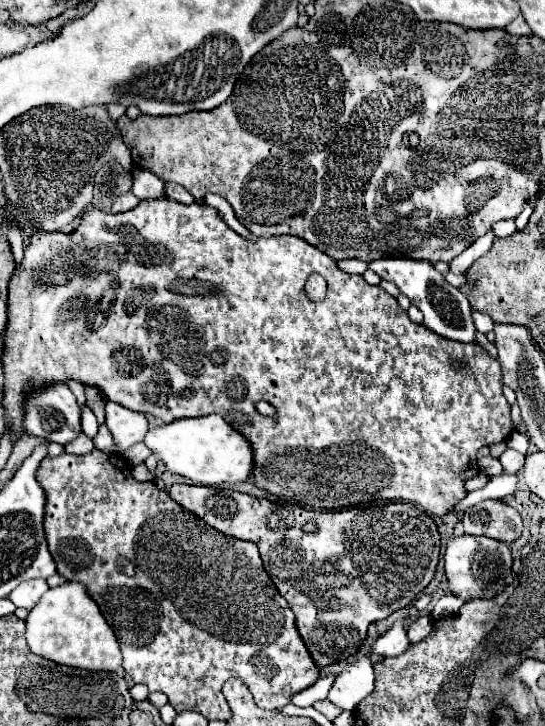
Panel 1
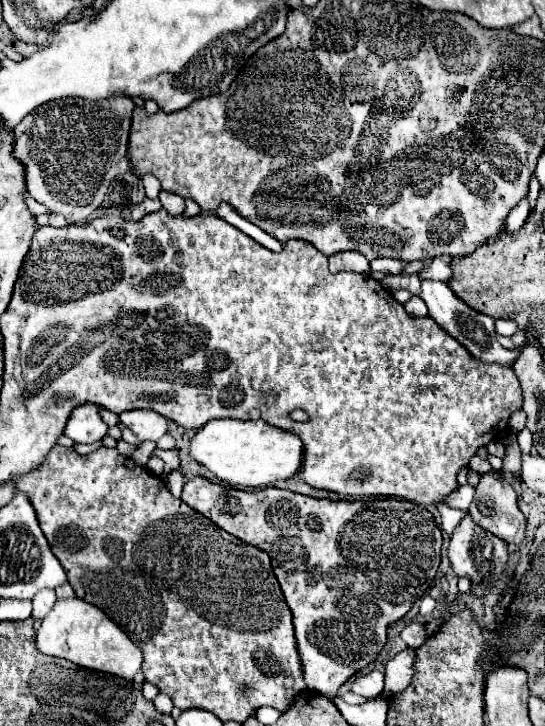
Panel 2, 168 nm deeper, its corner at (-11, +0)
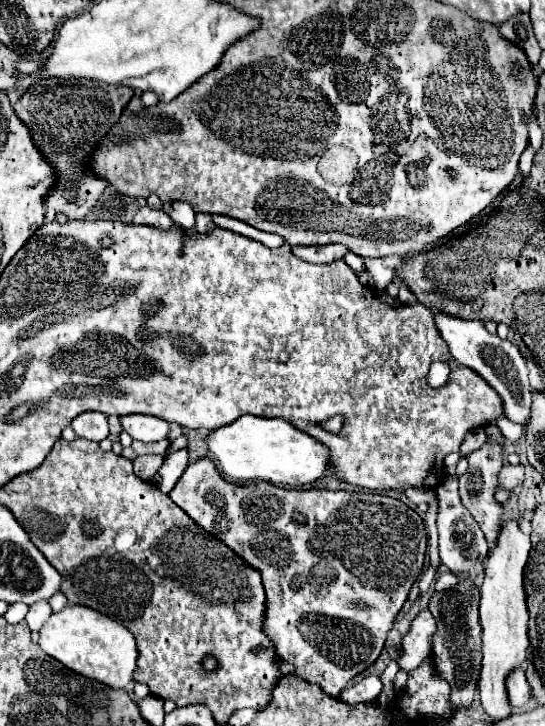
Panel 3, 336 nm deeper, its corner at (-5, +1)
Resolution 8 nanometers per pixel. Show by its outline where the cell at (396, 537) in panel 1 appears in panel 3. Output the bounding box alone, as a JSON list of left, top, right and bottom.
[170,458,428,698]

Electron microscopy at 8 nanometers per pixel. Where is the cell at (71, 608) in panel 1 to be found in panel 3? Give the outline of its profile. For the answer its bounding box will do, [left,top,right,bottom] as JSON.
[38,604,138,690]

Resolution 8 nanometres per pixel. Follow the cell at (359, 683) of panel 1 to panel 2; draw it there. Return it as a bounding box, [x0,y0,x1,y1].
[352,671,384,699]

